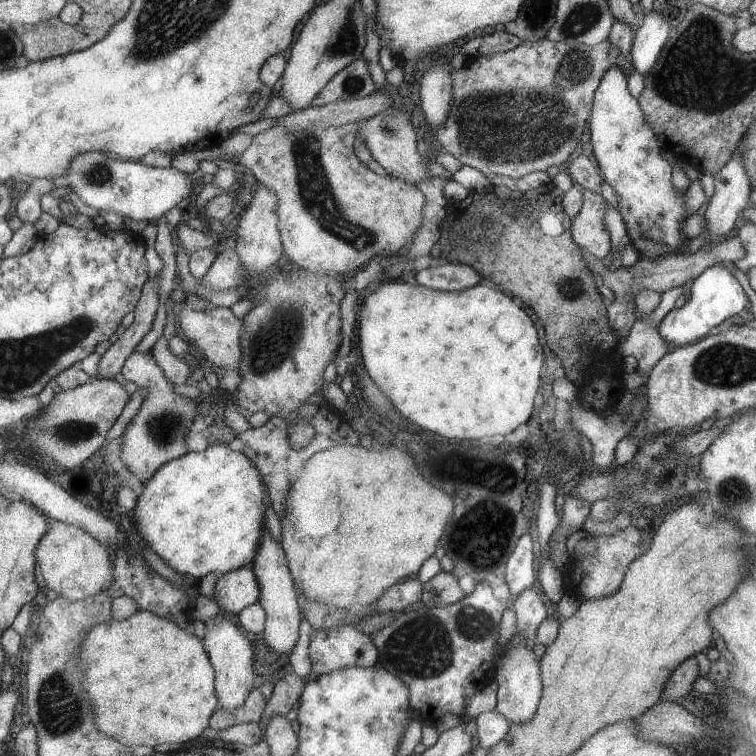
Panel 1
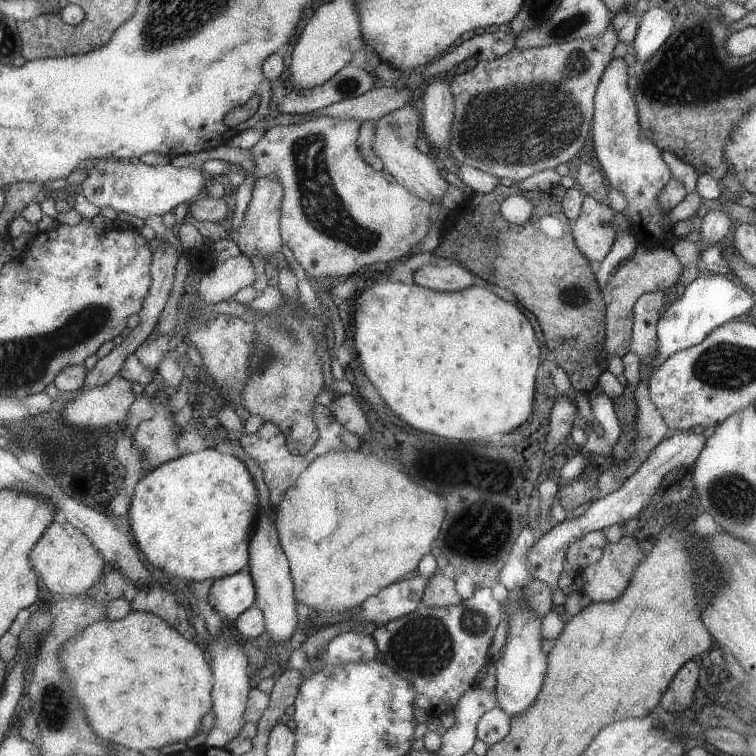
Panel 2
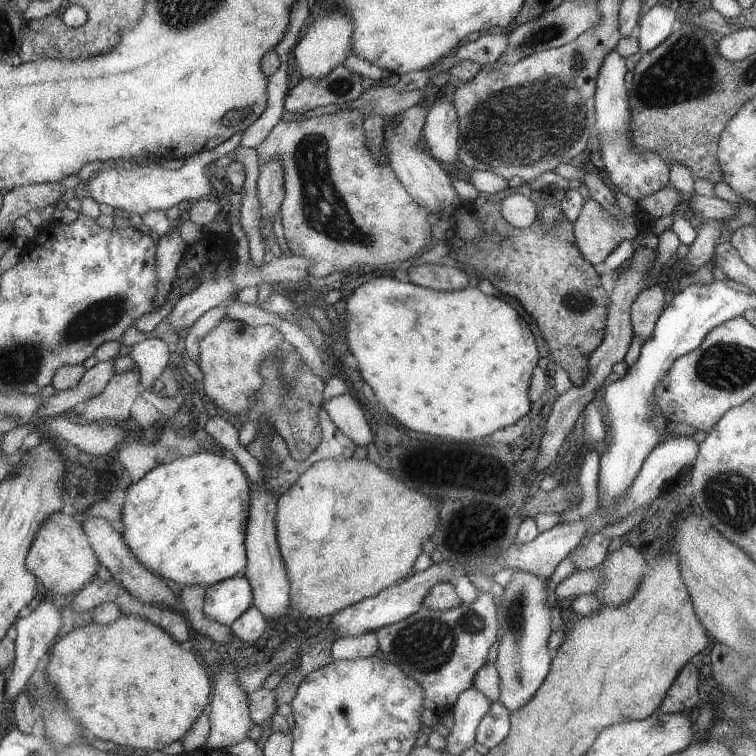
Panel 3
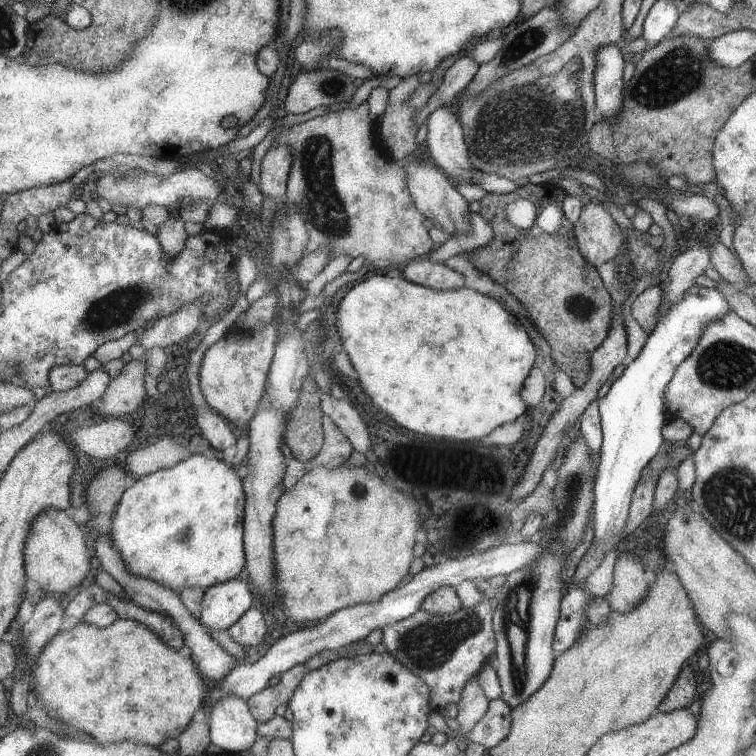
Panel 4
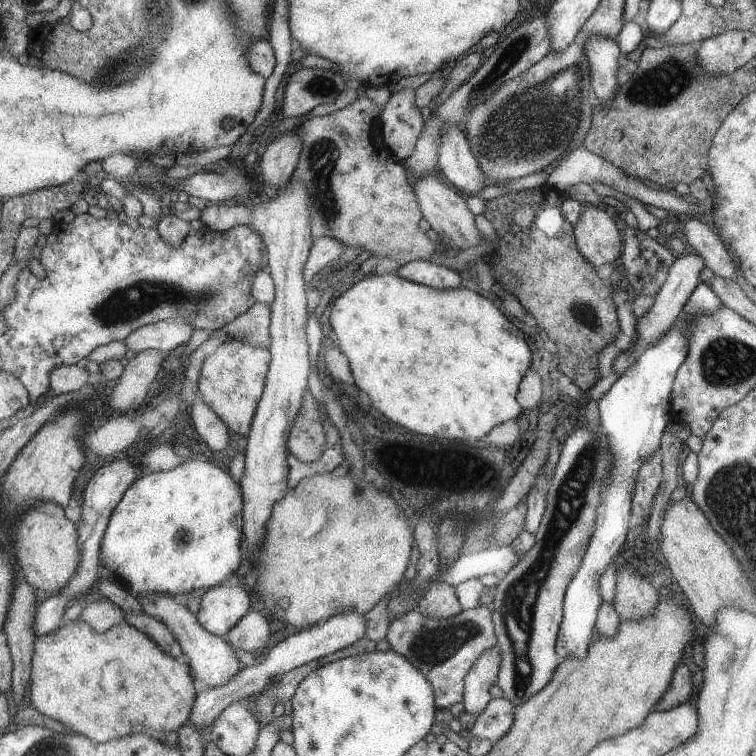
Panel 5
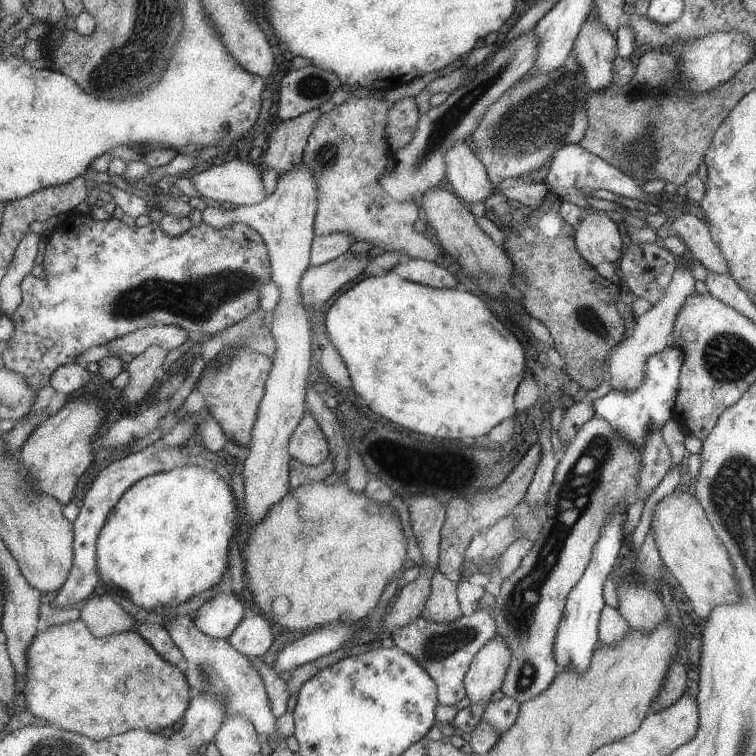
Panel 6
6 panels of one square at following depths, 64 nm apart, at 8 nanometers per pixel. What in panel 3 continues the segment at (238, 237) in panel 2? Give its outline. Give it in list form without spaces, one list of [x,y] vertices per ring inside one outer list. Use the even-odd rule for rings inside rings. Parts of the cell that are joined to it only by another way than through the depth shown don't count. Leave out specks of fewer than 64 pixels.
[[[277,158],[267,160],[259,165],[256,197],[259,202],[259,224],[268,220],[272,226],[273,217],[277,214],[280,204],[285,200],[285,177]]]

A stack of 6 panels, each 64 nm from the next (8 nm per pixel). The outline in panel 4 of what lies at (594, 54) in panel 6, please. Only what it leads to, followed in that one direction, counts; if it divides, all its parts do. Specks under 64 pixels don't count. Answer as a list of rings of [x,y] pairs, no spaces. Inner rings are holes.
[[[611,46],[599,48],[595,56],[595,107],[599,118],[610,121],[618,117],[622,112],[623,82],[621,82],[621,68],[623,68],[623,56]]]

